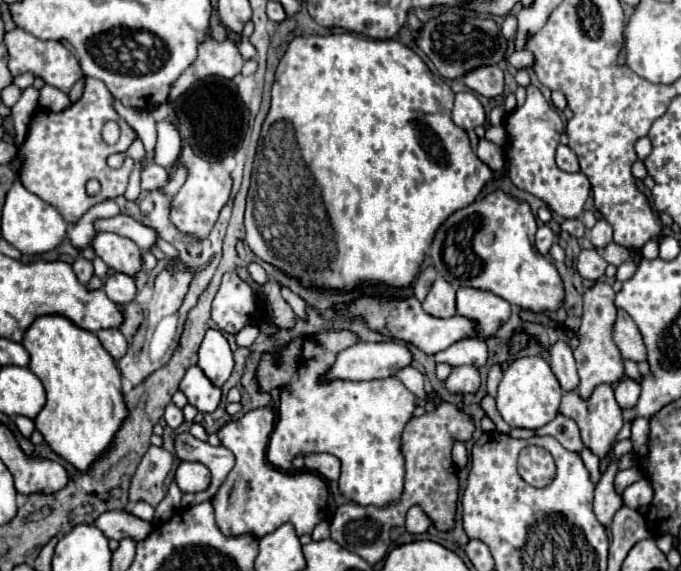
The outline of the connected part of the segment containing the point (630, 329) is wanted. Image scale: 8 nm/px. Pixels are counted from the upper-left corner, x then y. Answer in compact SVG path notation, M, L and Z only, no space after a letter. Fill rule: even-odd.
M619 310L619 314L617 314L613 336L615 336L615 342L617 342L623 358L633 360L633 362L645 360L645 344L641 340L641 332L625 310Z

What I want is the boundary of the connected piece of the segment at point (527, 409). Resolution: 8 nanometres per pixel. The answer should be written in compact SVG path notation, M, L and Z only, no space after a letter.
M527 356L527 358L517 358L503 372L503 380L499 384L499 392L495 400L497 400L499 414L509 426L537 430L557 416L561 396L563 396L563 390L551 366L547 364L547 360L543 360L541 356Z

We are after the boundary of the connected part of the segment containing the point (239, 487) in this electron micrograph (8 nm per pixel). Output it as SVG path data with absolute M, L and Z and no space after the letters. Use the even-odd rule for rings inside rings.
M269 406L257 408L237 420L227 422L217 432L221 444L235 454L235 468L229 472L227 480L221 484L219 492L213 498L217 526L225 536L239 536L249 532L257 538L263 538L287 522L291 522L297 534L303 536L311 534L325 516L329 498L329 487L325 480L309 472L285 474L267 462L265 452L273 430L273 420L275 416Z

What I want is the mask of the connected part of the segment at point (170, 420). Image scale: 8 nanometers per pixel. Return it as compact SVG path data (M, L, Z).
M171 402L171 404L165 408L165 420L167 420L167 424L169 424L171 428L181 426L181 424L183 424L183 410L177 408L177 406Z

